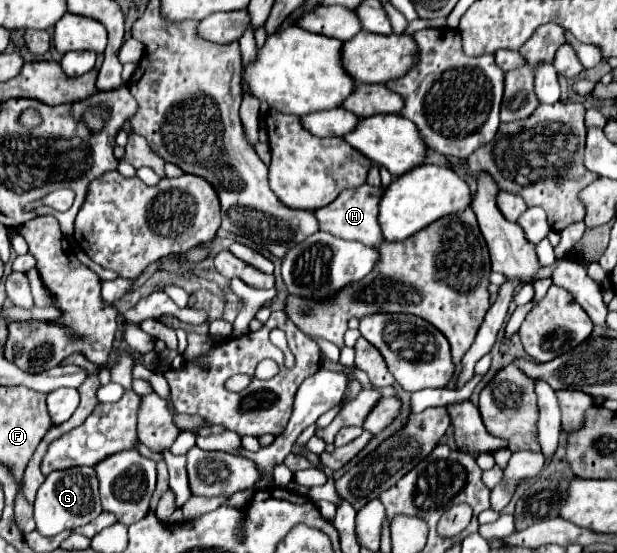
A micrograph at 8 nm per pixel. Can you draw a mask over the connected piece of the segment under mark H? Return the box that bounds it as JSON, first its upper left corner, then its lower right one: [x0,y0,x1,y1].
[314,184,384,246]

